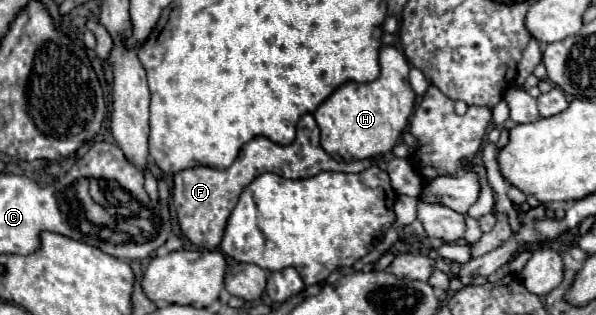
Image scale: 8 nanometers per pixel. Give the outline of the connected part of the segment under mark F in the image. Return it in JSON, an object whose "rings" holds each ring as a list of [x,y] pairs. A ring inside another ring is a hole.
{"rings":[[[304,114],[296,126],[296,140],[288,146],[274,144],[272,140],[258,136],[246,142],[228,170],[216,170],[208,166],[196,166],[174,174],[172,200],[178,216],[180,232],[198,248],[216,248],[222,240],[222,232],[230,212],[234,210],[240,192],[248,186],[256,176],[264,172],[274,172],[284,178],[308,178],[318,172],[362,172],[372,166],[372,160],[356,160],[356,162],[336,162],[332,156],[324,152],[320,146],[318,124],[312,114]]]}

